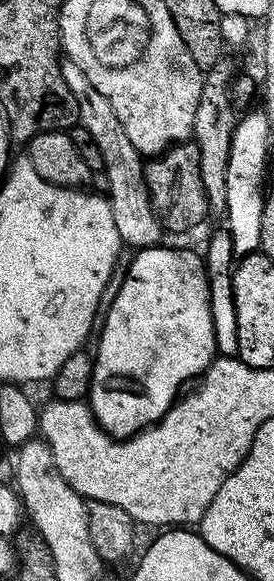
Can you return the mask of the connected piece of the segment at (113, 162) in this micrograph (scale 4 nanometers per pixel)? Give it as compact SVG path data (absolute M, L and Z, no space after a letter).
M64 60L61 68L69 91L73 91L73 99L77 99L78 124L83 125L89 135L93 135L93 143L97 143L97 151L101 151L101 159L107 168L105 193L111 202L113 223L117 223L124 246L132 245L132 250L138 251L148 245L160 244L161 222L151 207L151 197L147 193L144 158L133 147L133 143L129 143L129 135L125 135L121 119L117 119L113 107L109 107L109 99L105 99L105 95L101 95L101 91L97 91L89 79L85 79L85 71L69 60Z

